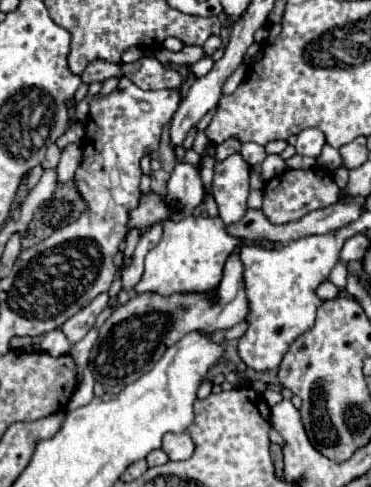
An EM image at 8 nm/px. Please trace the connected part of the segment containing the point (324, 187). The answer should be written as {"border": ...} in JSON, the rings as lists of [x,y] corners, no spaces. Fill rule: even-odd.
{"border":[[[320,167],[300,169],[300,171],[288,169],[264,185],[264,207],[262,207],[262,211],[270,223],[284,225],[284,223],[302,219],[310,211],[334,205],[336,201],[340,201],[340,187],[334,183],[330,173],[326,173]]]}

